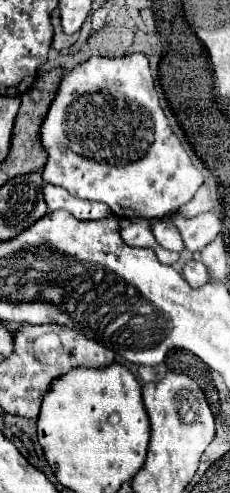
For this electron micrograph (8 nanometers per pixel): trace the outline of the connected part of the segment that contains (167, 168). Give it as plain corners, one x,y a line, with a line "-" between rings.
142,53
118,59
90,57
86,63
68,71
42,123
40,137
48,151
48,161
42,173
44,181
64,187
78,199
102,201
116,217
168,217
188,203
202,185
202,173
192,165
160,107
148,59

